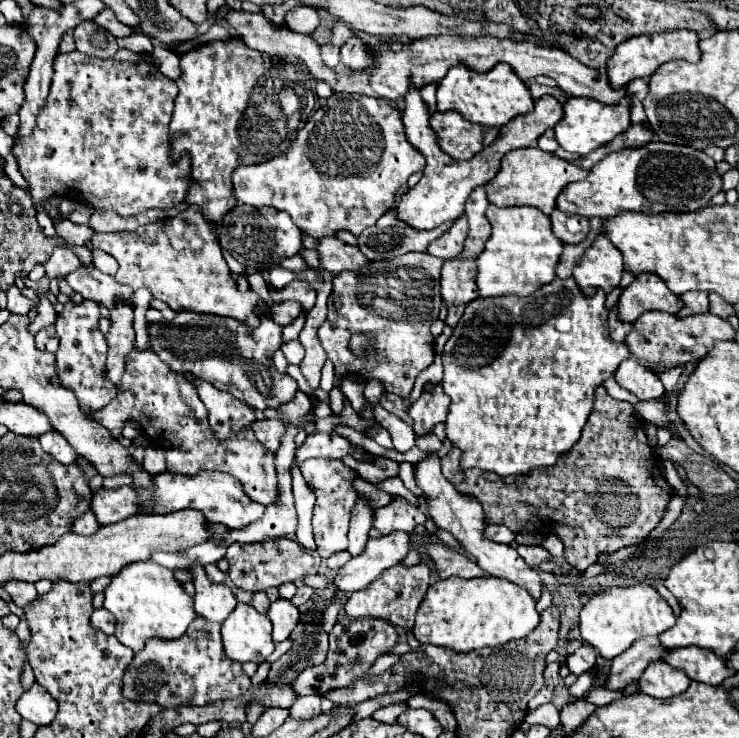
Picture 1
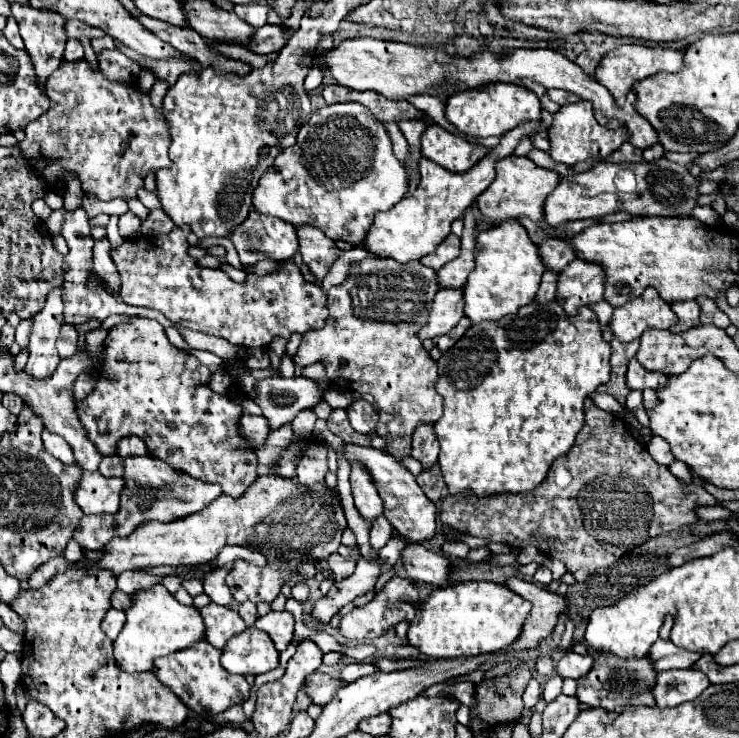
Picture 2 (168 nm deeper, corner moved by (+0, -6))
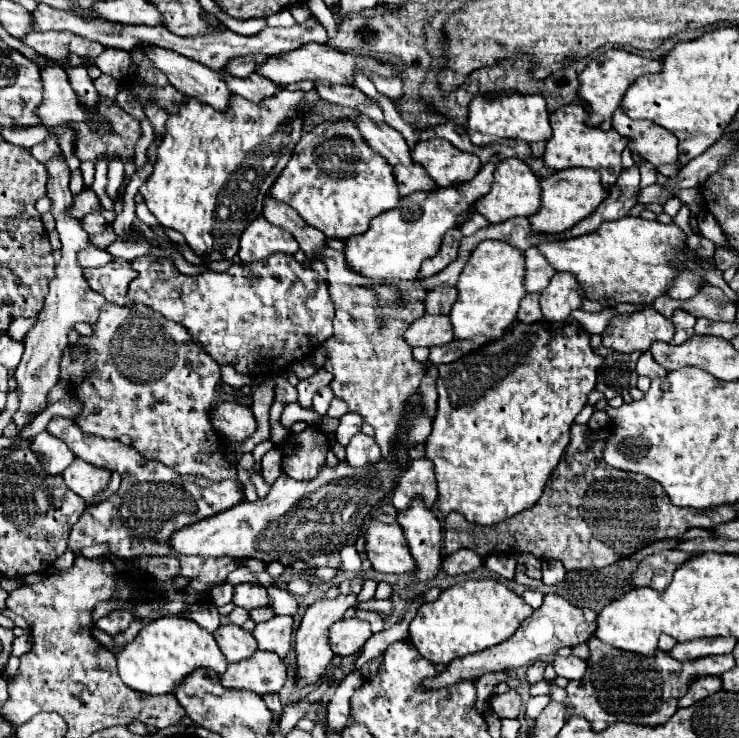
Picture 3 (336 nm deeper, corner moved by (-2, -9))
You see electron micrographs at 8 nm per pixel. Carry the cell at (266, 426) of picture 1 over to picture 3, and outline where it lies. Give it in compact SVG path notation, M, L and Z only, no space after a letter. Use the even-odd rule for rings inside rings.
M220 403L216 411L212 411L212 425L228 443L240 445L246 437L256 431L256 419L252 411L238 403Z

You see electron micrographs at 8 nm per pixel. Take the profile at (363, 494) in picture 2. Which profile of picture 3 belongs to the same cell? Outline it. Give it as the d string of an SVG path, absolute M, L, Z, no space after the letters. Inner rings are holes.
M356 433L350 443L346 445L346 459L348 463L358 469L364 467L368 461L380 461L380 447L374 441L374 437L368 437L364 433Z

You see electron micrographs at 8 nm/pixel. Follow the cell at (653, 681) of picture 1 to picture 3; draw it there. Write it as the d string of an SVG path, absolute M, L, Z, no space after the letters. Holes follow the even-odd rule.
M700 677L700 679L690 683L688 693L680 699L678 705L688 707L688 705L692 705L692 703L696 703L696 701L700 701L700 699L704 699L704 697L708 697L708 695L720 691L720 689L722 689L720 677Z

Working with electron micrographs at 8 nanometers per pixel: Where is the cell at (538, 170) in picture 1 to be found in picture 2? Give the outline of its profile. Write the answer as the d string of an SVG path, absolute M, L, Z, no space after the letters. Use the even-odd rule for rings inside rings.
M506 156L496 164L496 178L486 192L476 200L484 218L506 220L506 218L530 218L534 222L544 220L544 200L560 184L560 174L536 166L526 156Z

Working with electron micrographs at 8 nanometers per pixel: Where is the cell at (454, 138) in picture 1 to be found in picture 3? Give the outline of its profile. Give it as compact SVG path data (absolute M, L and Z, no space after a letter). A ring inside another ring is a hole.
M444 139L420 141L410 151L414 163L420 163L438 187L454 187L470 181L482 167L480 159L472 153L462 153Z

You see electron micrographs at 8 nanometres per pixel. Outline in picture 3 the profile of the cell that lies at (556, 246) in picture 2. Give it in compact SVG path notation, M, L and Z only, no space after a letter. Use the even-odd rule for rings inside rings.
M530 247L524 255L528 255L526 275L524 275L526 293L542 293L548 287L548 283L554 275L554 269L544 259L544 255L540 251L536 251L536 247Z

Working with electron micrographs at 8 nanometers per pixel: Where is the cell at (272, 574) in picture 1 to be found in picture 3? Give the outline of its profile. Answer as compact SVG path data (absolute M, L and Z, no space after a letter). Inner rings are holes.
M238 585L234 593L234 605L244 607L244 609L256 609L256 607L266 607L268 605L268 595L266 589L260 585Z

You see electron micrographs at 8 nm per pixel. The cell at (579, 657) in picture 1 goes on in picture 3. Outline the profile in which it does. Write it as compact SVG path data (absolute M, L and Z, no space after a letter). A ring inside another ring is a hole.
M556 655L552 659L552 667L558 673L558 677L566 677L566 679L582 679L584 671L586 671L586 661L570 655L570 657L560 657Z

